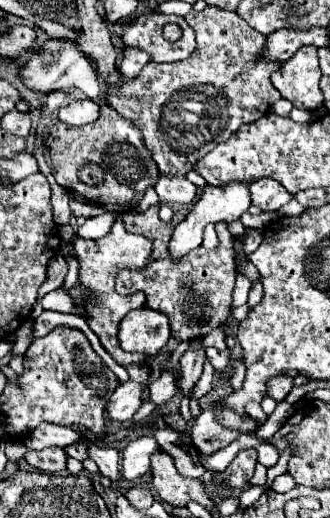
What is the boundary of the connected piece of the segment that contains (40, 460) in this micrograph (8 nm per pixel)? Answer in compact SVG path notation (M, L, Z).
M47 447L41 451L35 449L27 449L25 457L23 457L31 469L35 471L43 471L43 473L61 473L65 471L65 461L67 455L61 447Z

